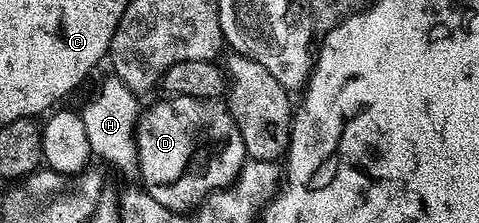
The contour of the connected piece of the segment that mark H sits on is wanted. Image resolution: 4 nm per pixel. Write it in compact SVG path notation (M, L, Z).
M115 75L103 83L100 93L81 112L88 134L91 154L116 167L126 178L141 176L138 162L137 132L142 117L142 105L134 92L127 89Z

